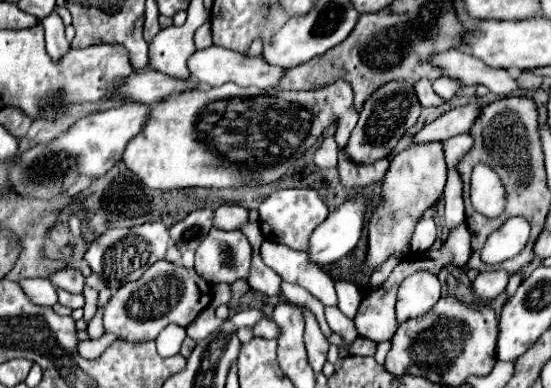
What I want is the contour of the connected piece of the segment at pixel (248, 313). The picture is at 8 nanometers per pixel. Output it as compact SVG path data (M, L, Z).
M240 309L240 313L230 317L230 321L236 327L252 327L258 319L270 319L270 317L264 311L260 311L260 309Z

